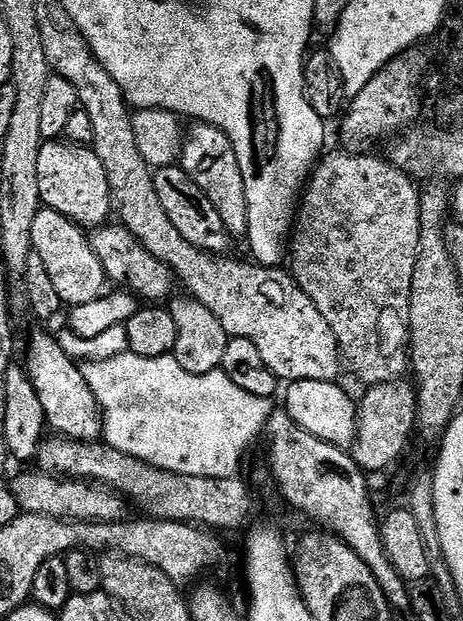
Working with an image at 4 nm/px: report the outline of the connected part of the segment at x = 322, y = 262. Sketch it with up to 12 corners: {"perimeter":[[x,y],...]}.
{"perimeter":[[331,151],[291,274],[365,385],[409,361],[421,191]]}

